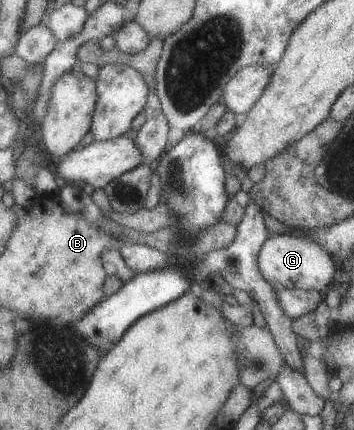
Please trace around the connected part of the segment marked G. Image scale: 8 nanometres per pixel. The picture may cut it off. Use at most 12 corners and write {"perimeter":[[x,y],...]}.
{"perimeter":[[269,234],[257,266],[274,288],[333,284],[333,258],[303,237]]}

